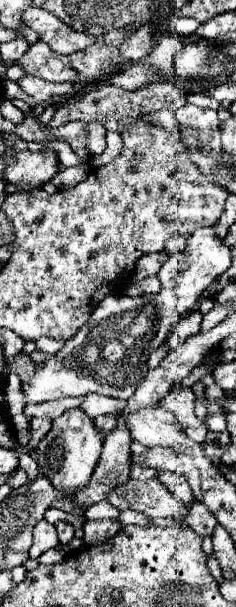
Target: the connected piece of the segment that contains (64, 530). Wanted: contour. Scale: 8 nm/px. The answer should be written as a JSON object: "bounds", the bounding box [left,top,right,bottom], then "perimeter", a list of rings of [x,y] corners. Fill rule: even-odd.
{"bounds":[56,521,74,543],"perimeter":[[[58,521],[56,523],[56,529],[58,529],[60,543],[68,543],[74,537],[74,527],[70,523],[66,523],[66,521]]]}

